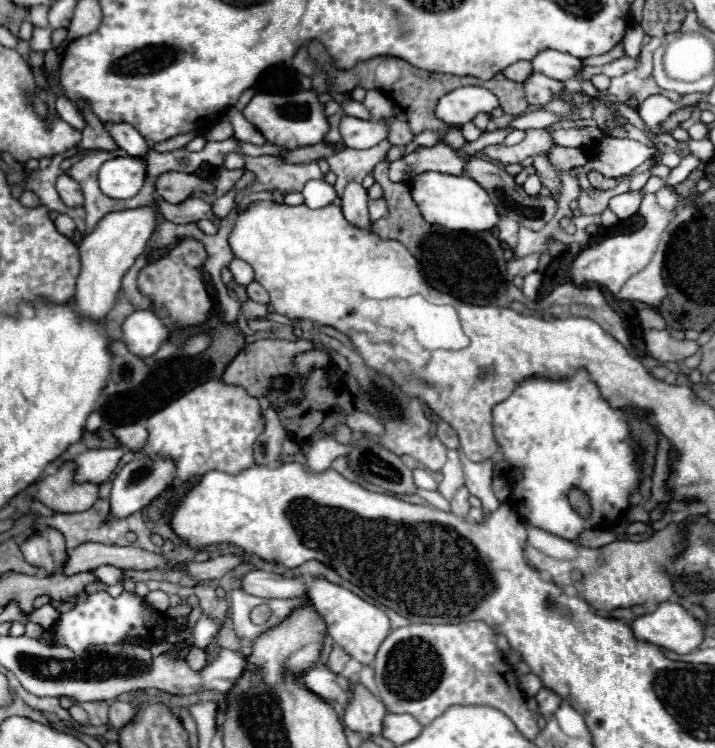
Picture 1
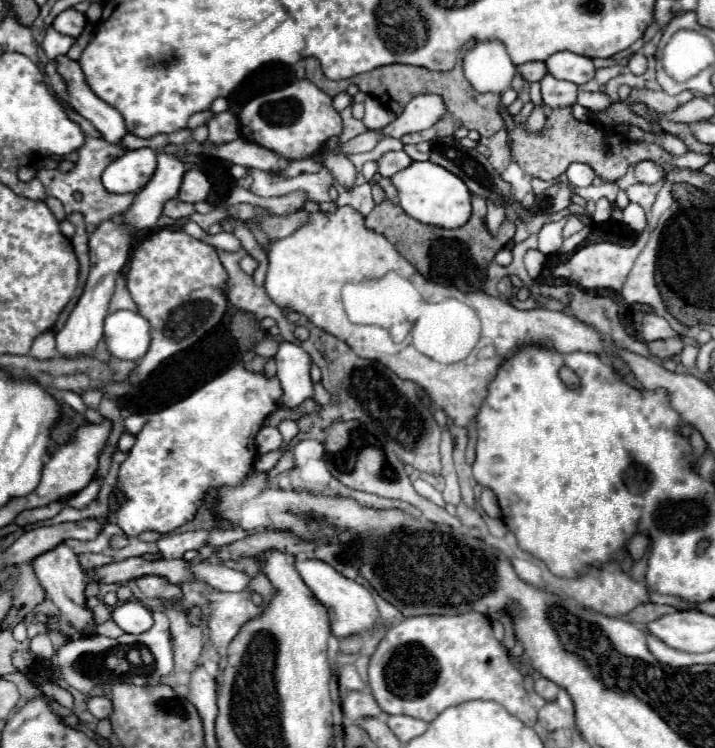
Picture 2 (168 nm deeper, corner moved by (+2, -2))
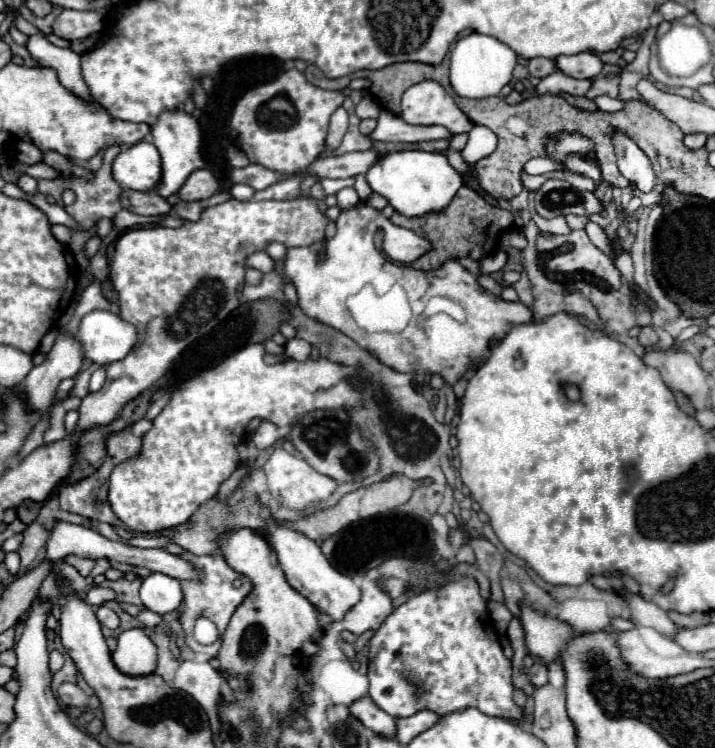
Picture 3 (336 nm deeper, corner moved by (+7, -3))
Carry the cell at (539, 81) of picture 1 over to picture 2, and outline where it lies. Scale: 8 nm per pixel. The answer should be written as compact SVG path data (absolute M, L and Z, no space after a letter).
M547 74L539 84L541 84L543 104L553 110L573 106L577 102L577 86L573 82L563 82Z

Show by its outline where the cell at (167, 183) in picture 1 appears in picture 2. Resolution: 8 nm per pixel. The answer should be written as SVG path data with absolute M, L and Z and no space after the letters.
M191 168L191 170L187 170L185 176L183 176L183 182L181 182L181 188L179 188L179 196L177 196L177 198L179 198L181 202L191 202L191 204L195 204L195 202L207 200L209 190L211 190L211 184L209 184L207 176L205 176L201 170Z

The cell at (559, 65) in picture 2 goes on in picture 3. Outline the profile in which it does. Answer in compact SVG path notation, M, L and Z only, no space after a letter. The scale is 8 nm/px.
M590 51L576 53L576 55L560 55L556 59L556 65L562 73L566 73L574 79L592 79L604 67L600 57L596 53L590 53Z

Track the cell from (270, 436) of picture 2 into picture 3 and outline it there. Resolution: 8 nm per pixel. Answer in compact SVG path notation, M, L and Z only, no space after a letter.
M266 419L260 423L260 427L258 427L258 429L254 431L254 435L252 435L252 443L254 443L258 449L268 449L268 447L276 445L278 439L280 439L278 427L276 427L274 423L266 421Z

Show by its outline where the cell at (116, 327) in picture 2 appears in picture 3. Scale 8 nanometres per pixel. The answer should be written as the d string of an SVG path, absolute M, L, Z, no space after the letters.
M90 311L80 321L76 337L84 357L98 365L124 359L136 345L136 329L110 311Z

